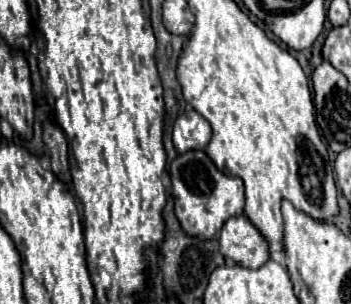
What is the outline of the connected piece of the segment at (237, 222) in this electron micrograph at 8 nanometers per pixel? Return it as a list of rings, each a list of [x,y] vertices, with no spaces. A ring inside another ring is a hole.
[[[245,214],[225,222],[219,234],[219,244],[225,258],[247,268],[259,268],[269,260],[269,242]]]

